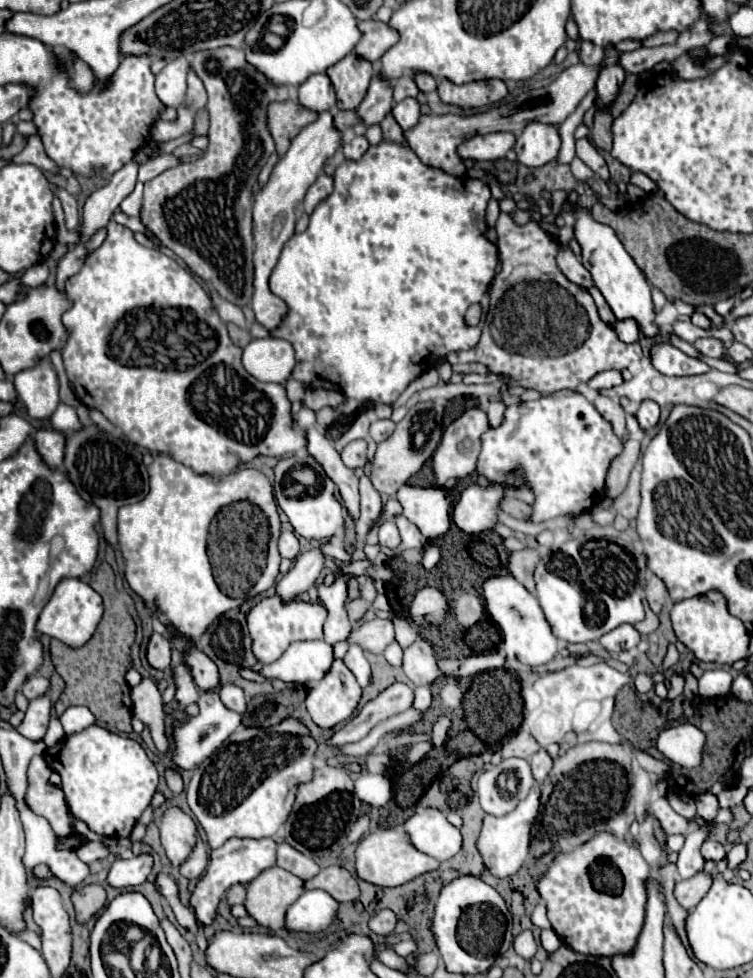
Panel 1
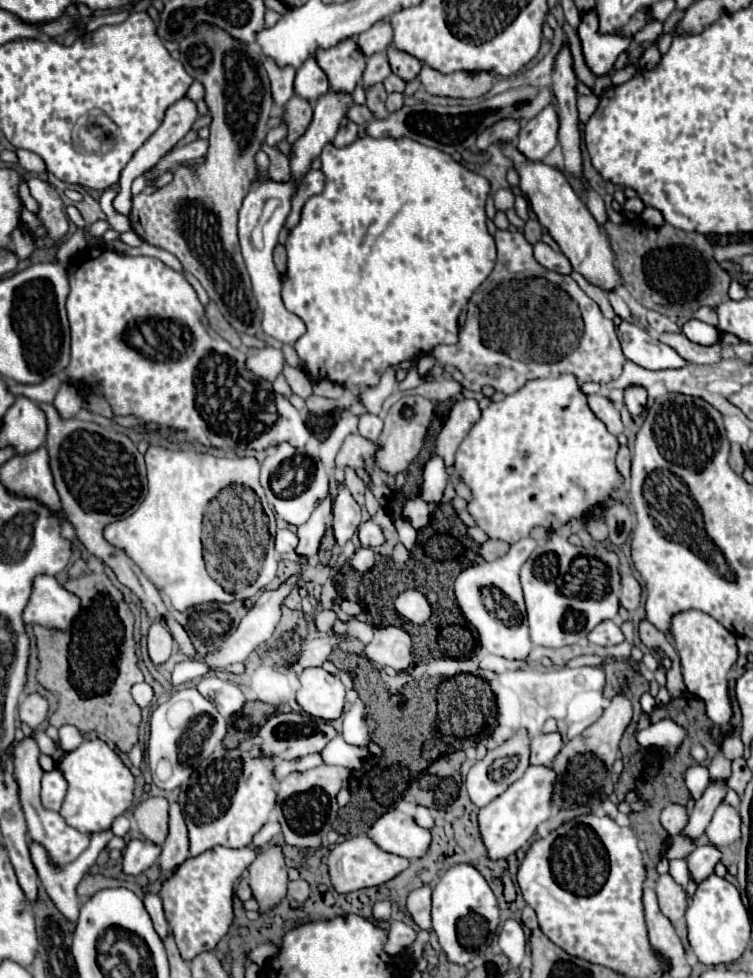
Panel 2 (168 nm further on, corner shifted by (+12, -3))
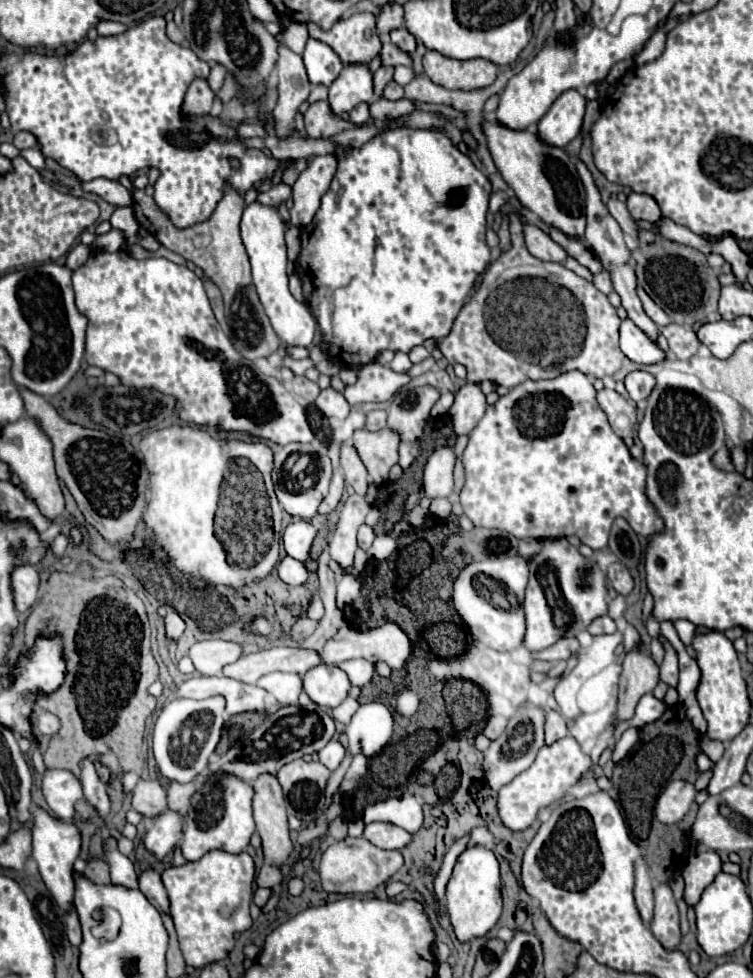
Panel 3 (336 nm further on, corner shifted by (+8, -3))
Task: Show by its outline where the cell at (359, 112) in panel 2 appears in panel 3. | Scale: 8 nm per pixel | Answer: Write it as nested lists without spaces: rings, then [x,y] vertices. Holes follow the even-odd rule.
[[[379,98],[377,102],[371,104],[371,118],[375,122],[391,122],[391,120],[409,116],[415,110],[417,110],[417,106],[409,98],[401,98],[401,100],[395,100],[395,102]]]

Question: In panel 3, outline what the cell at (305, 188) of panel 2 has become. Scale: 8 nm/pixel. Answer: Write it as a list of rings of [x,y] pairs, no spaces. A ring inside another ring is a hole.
[[[325,154],[315,156],[307,170],[303,170],[293,186],[293,208],[291,208],[291,224],[303,228],[311,224],[315,212],[319,210],[321,196],[329,190],[333,174],[337,170],[337,156]]]

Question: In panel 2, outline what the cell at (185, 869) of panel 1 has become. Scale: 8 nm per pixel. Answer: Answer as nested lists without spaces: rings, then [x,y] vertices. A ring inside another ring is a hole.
[[[171,804],[169,810],[169,836],[161,846],[159,864],[165,872],[175,872],[187,858],[189,858],[189,834],[185,820],[181,816],[179,804]]]

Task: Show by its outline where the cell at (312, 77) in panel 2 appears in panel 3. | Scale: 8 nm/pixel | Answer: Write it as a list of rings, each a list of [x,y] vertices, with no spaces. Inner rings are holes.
[[[309,38],[305,44],[303,62],[307,68],[309,80],[313,84],[325,84],[325,86],[329,86],[343,68],[337,52],[325,42],[319,42],[315,38]]]

